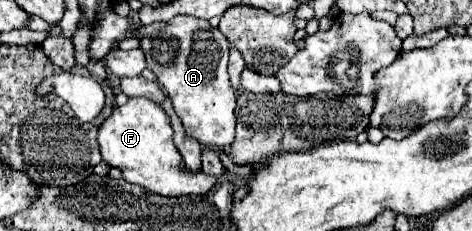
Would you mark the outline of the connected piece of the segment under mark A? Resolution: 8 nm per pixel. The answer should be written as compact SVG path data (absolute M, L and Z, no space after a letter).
M175 16L169 22L153 22L149 26L139 26L135 32L139 38L139 46L145 52L147 68L155 72L157 82L161 84L167 98L173 102L173 110L181 118L185 132L201 142L201 146L225 148L233 142L235 136L235 90L229 84L227 76L227 58L229 58L229 42L227 38L213 28L207 20L195 16Z

